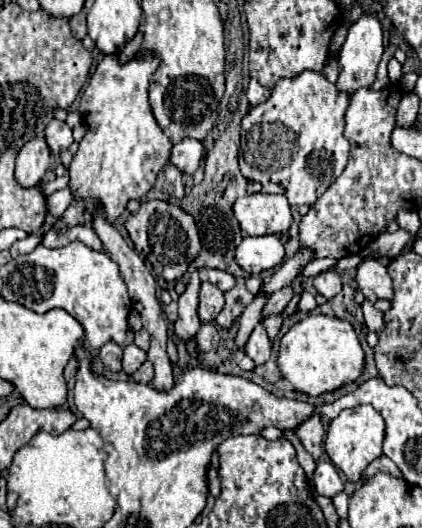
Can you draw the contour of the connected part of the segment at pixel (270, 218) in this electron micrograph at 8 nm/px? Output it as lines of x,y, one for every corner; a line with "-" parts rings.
245,194
233,206
241,230
249,236
281,234
291,226
291,210
285,196
279,194

